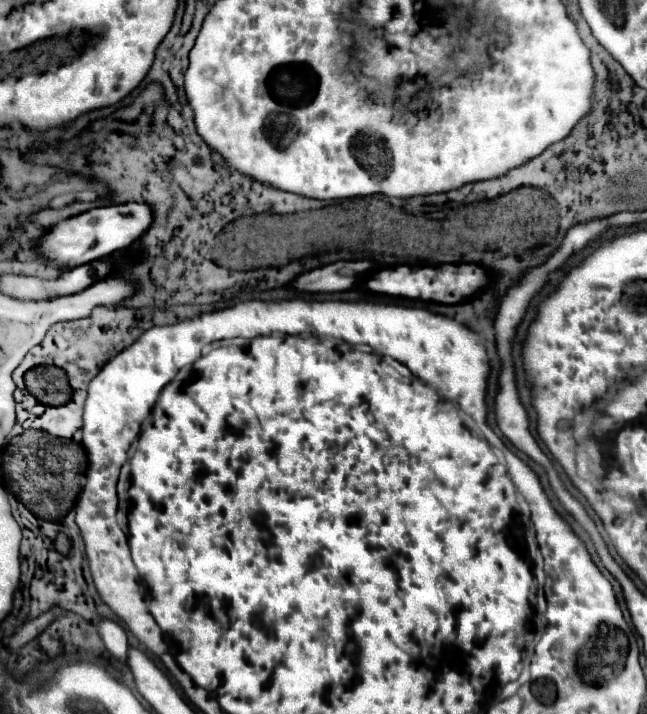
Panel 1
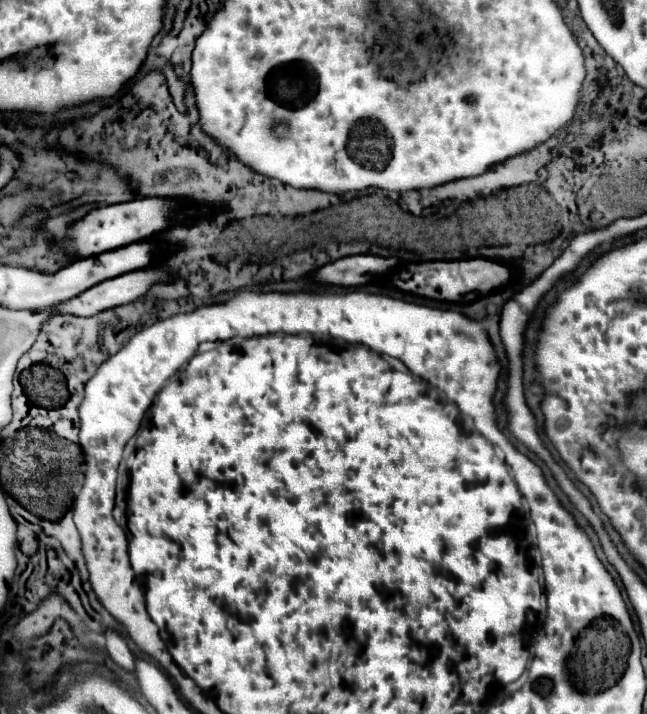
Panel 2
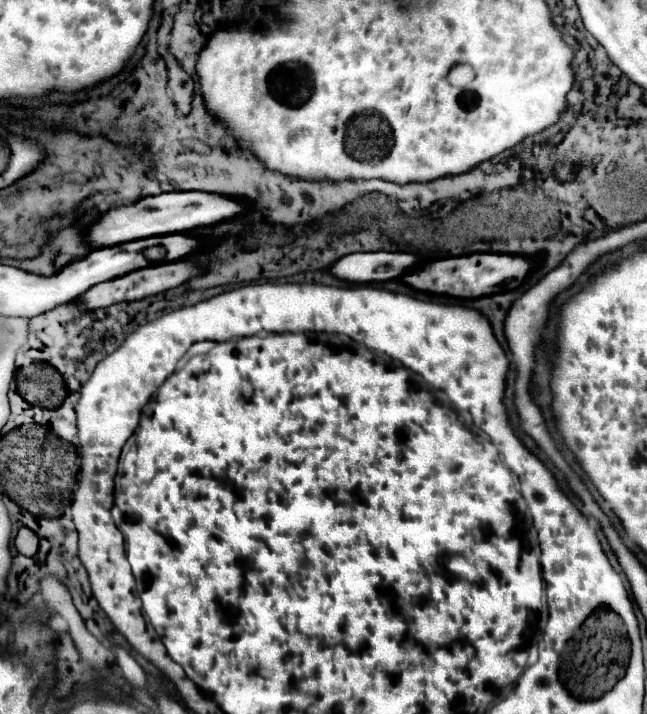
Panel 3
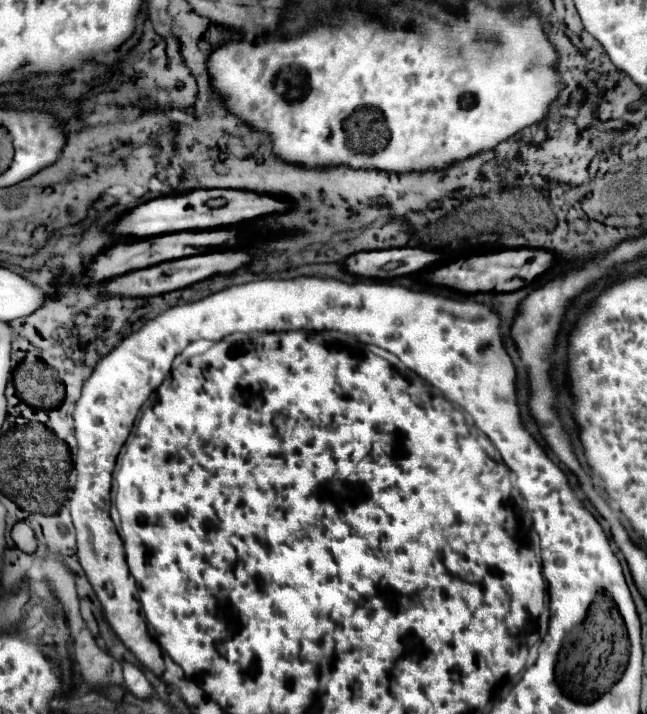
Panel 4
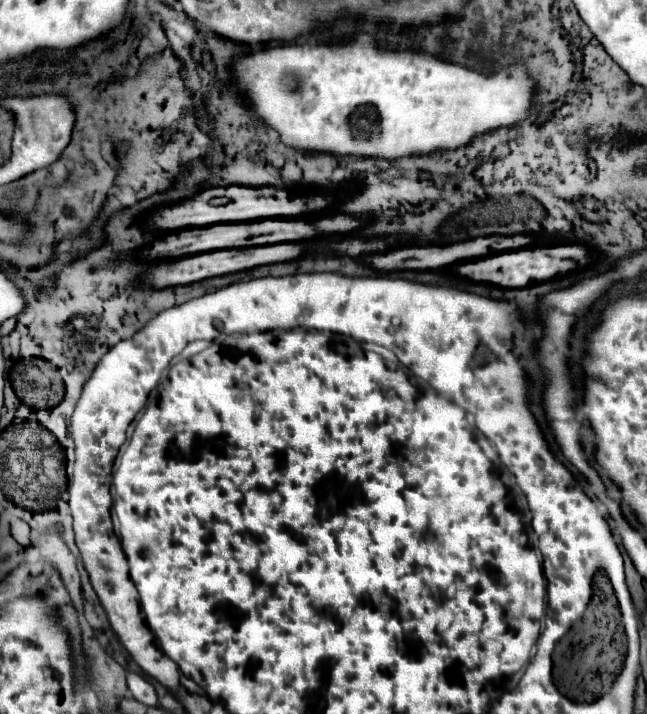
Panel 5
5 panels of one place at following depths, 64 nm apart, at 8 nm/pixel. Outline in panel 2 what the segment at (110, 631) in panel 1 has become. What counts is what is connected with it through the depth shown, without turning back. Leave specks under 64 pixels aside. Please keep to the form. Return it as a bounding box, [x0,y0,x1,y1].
[106,632,136,674]

